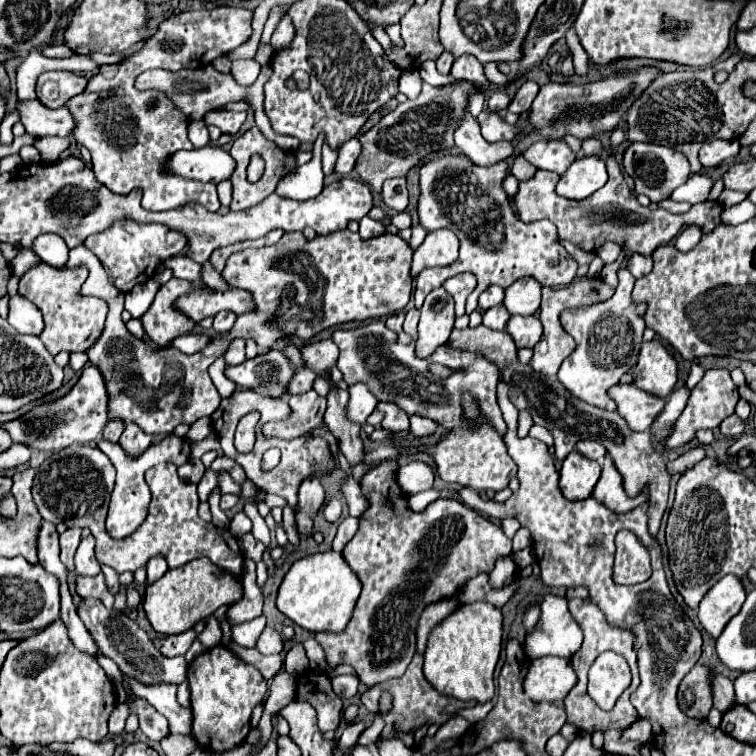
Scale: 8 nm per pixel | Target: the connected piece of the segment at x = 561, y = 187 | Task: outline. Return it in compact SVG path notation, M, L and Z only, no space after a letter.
M602 157L576 159L560 177L556 193L566 199L586 199L606 183L606 163Z

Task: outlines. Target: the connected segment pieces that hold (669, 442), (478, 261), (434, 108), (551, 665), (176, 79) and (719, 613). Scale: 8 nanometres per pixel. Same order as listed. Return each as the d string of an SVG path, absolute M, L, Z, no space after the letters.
M708 369L704 373L704 377L700 379L700 383L692 389L690 393L690 399L688 399L688 405L682 413L682 417L676 421L674 425L674 431L670 433L670 437L666 439L666 447L668 449L678 449L678 447L684 447L686 443L690 443L694 437L696 437L696 431L700 429L714 429L718 427L728 415L734 413L734 407L738 403L738 387L732 383L730 379L730 371L726 369Z
M444 155L434 157L420 169L420 201L418 201L418 217L420 225L428 231L432 229L450 229L460 239L460 255L452 265L446 267L430 267L424 269L416 279L416 291L414 291L414 303L416 307L422 307L424 297L434 291L442 281L448 277L454 277L464 271L472 271L478 277L478 285L474 293L468 297L468 313L472 313L478 307L478 297L482 291L486 291L490 285L508 287L520 277L534 277L542 287L564 287L568 285L576 275L576 261L566 253L562 247L556 227L550 221L542 223L522 223L516 217L516 211L512 209L512 203L508 195L502 191L500 183L506 177L506 163L496 163L490 167L478 167L470 163L470 159L464 159L464 155Z
M454 81L442 87L432 87L424 83L416 99L400 103L394 111L382 117L378 125L374 125L370 131L358 137L362 143L362 155L358 157L356 173L360 175L360 179L368 183L374 193L380 193L382 183L386 179L406 177L408 171L424 159L424 155L452 149L454 147L452 135L468 109L470 97L474 97L476 93L484 91L468 81Z
M532 659L524 677L524 693L534 703L560 703L576 683L576 673L568 659Z
M204 65L198 69L180 69L180 71L166 71L166 69L150 69L144 71L138 79L136 79L136 87L138 89L154 89L154 91L162 91L178 111L182 111L188 119L192 121L200 121L206 111L216 109L216 107L224 107L230 101L240 101L240 99L248 99L248 103L254 107L254 117L256 117L256 125L258 129L264 133L264 137L272 143L276 143L282 151L296 151L298 149L298 141L290 139L288 135L274 135L270 121L266 119L266 115L262 113L262 99L264 99L264 83L270 79L272 75L272 67L264 65L258 79L254 81L254 85L250 87L240 87L232 75L224 75L220 71L216 71L212 65Z
M726 575L710 589L710 593L706 593L706 599L700 603L698 619L712 639L720 637L726 623L742 609L744 599L744 585L738 583L734 575Z

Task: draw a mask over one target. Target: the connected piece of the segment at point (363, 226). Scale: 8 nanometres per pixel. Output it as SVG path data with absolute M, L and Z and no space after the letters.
M362 217L360 219L360 229L358 229L358 235L362 239L370 239L370 237L376 237L376 235L382 235L384 233L384 225L380 221L374 221L370 217Z

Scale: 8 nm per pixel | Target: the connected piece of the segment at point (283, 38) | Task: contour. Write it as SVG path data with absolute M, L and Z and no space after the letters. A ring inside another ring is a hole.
M284 13L276 25L276 31L274 31L274 49L288 47L288 43L292 43L292 39L294 39L294 33L296 33L294 23L292 23L290 15Z

